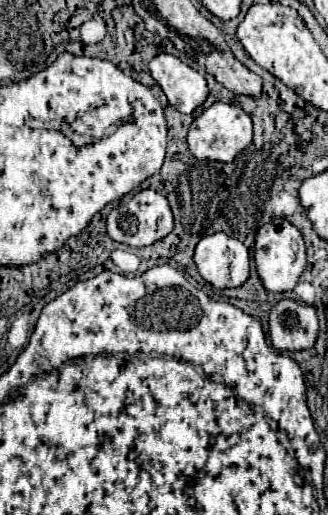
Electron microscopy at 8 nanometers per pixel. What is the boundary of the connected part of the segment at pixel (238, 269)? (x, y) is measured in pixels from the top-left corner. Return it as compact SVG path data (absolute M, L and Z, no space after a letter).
M226 233L202 237L196 245L194 263L198 273L218 289L242 287L250 275L248 247Z

